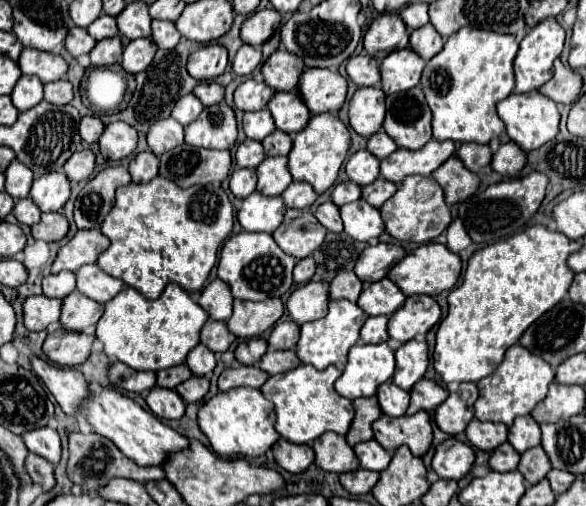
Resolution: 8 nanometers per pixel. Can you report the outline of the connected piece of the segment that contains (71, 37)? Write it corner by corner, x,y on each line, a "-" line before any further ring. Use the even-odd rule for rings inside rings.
74,26
74,28
70,30
70,34
66,36
64,44
66,44
66,50
76,58
76,56
80,56
80,54
88,54
88,52
96,46
96,40
86,32
86,28

